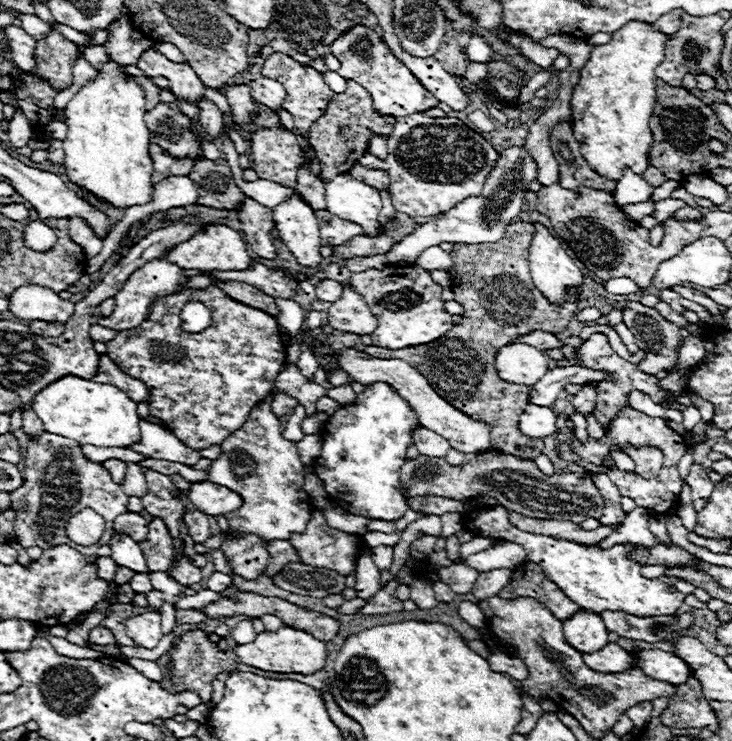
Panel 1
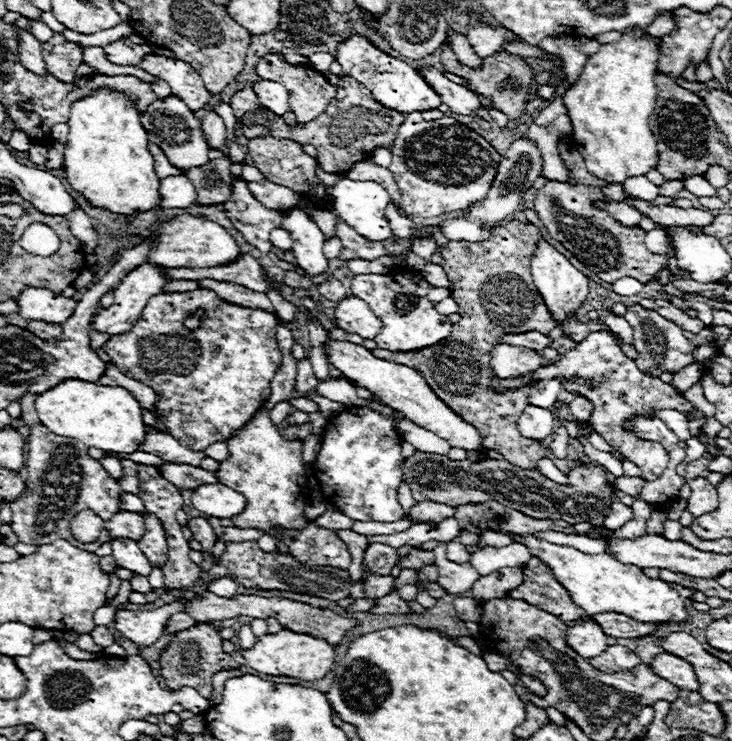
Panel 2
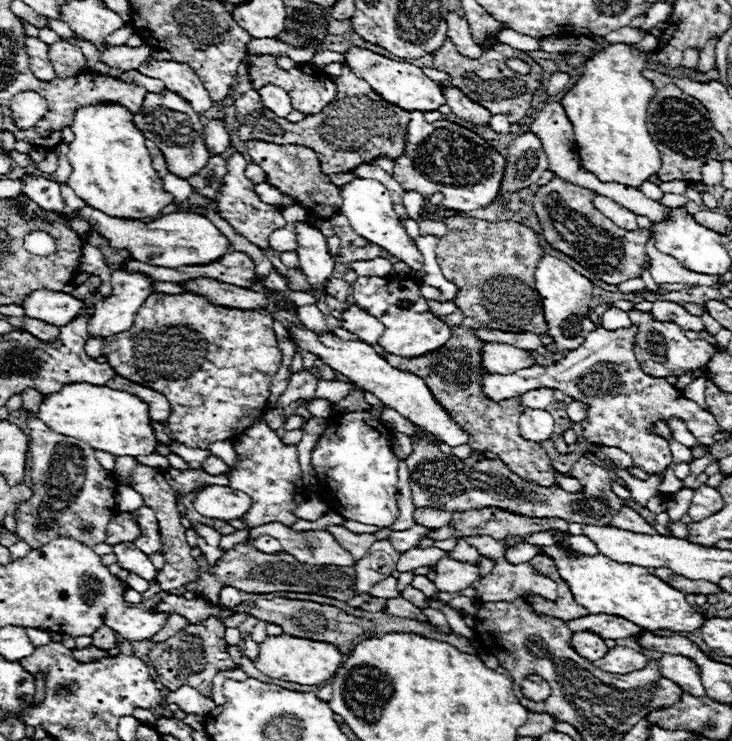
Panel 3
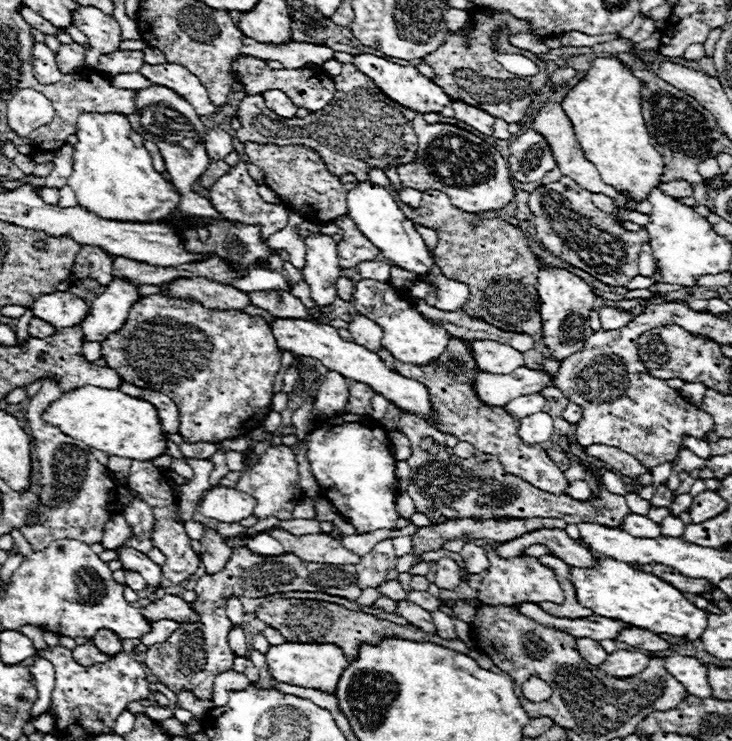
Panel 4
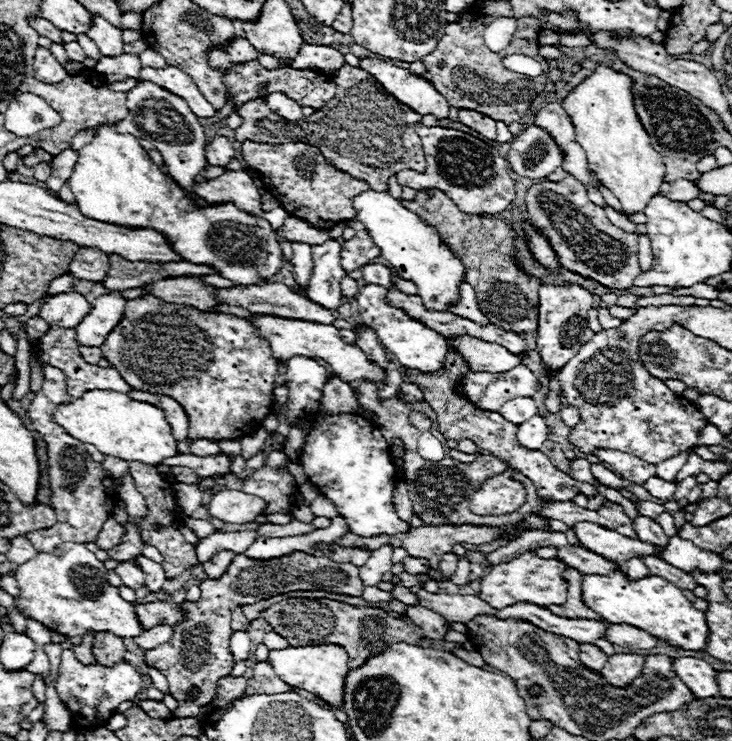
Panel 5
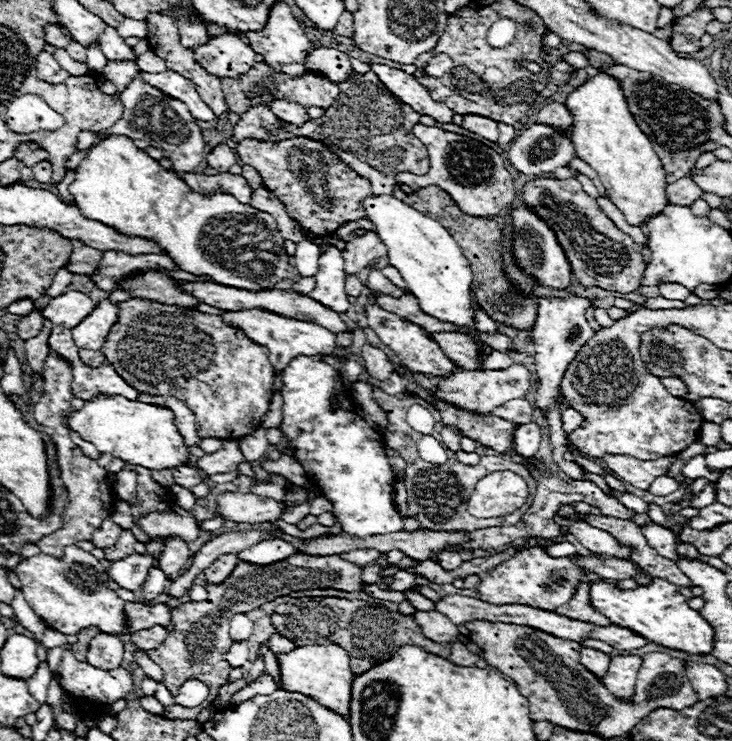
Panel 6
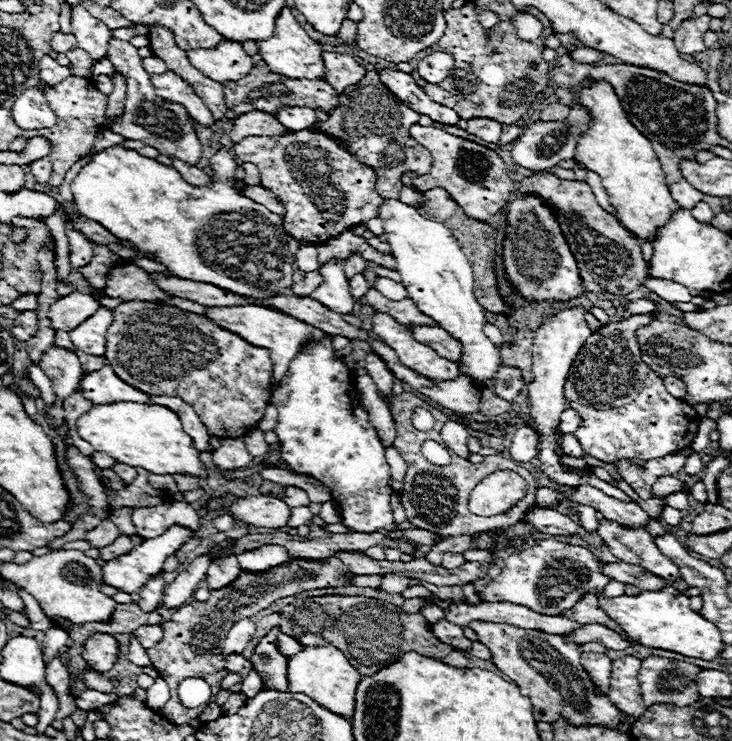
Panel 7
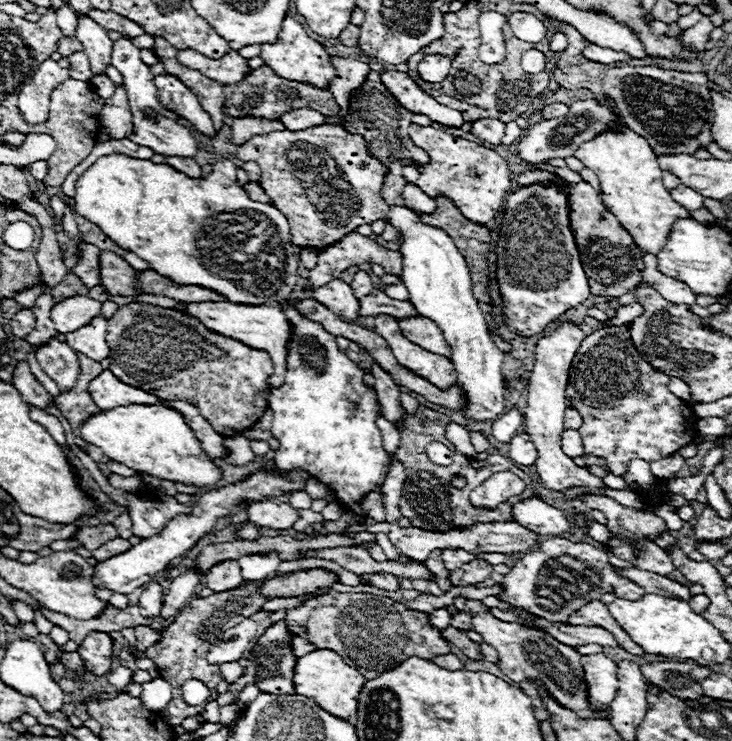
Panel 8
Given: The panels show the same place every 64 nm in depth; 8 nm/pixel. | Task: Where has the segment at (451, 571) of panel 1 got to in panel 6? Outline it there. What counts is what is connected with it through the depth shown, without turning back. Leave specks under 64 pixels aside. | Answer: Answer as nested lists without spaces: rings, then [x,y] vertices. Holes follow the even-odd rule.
[[[442,552],[442,556],[440,556],[440,566],[442,566],[442,568],[454,570],[454,568],[458,568],[460,564],[462,564],[460,554],[456,554],[456,552]]]

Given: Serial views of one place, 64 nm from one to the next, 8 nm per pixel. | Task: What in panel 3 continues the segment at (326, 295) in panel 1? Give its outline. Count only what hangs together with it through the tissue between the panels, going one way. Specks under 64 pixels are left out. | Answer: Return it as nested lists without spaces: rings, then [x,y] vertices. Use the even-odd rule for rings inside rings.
[[[332,278],[330,284],[328,284],[328,294],[342,300],[342,302],[346,302],[348,296],[350,296],[350,284],[342,278]]]

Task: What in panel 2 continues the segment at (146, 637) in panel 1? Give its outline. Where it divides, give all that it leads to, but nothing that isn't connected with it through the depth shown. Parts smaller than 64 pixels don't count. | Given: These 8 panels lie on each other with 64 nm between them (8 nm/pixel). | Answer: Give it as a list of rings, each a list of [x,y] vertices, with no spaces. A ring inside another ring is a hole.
[[[178,601],[160,606],[150,612],[116,610],[114,624],[124,638],[142,646],[150,646],[162,636],[162,630],[168,624],[168,620],[181,611],[184,611],[184,605]]]

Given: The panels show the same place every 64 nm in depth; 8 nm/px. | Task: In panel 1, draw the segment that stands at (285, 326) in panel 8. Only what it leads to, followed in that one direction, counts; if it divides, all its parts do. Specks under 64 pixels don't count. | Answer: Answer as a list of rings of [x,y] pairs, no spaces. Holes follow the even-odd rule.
[[[346,348],[342,350],[338,356],[338,366],[340,370],[344,370],[354,382],[360,382],[360,384],[376,384],[376,382],[384,382],[388,384],[392,390],[396,390],[396,394],[406,400],[410,404],[410,408],[414,410],[414,414],[418,417],[418,421],[421,426],[440,434],[442,438],[446,438],[450,442],[452,448],[460,450],[460,452],[488,452],[492,450],[490,446],[490,430],[486,424],[480,424],[480,422],[474,422],[472,418],[464,416],[460,410],[452,408],[448,402],[444,402],[444,398],[440,398],[432,386],[426,382],[426,378],[416,370],[412,368],[410,364],[406,364],[404,360],[382,360],[382,358],[372,358],[360,350],[354,350],[354,348]]]

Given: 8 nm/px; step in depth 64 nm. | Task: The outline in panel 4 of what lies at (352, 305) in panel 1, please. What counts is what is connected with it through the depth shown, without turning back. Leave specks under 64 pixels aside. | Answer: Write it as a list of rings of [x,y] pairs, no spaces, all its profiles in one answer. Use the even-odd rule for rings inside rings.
[[[356,316],[350,326],[348,326],[352,338],[356,344],[368,348],[370,352],[378,352],[382,348],[380,338],[382,338],[382,330],[378,324],[374,324],[372,320],[364,318],[364,316]]]

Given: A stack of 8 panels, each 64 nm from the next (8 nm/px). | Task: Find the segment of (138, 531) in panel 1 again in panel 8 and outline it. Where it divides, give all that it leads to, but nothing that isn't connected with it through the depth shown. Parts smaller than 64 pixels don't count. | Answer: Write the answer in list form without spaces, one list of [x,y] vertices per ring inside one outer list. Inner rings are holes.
[[[100,524],[100,526],[84,526],[78,530],[76,540],[86,548],[86,550],[96,550],[102,544],[106,544],[108,540],[116,538],[118,532],[114,526],[110,524]]]

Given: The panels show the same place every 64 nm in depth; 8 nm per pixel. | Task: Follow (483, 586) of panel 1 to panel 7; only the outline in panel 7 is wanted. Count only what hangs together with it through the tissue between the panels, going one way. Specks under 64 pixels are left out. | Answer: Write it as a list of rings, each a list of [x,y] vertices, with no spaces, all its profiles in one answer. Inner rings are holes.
[[[542,540],[534,548],[526,548],[508,556],[504,560],[502,574],[482,590],[482,600],[510,602],[532,608],[534,612],[546,616],[562,616],[564,610],[574,608],[574,604],[584,594],[598,594],[608,582],[612,582],[610,576],[602,574],[602,566],[604,562],[596,558],[586,546],[570,546],[560,540]]]

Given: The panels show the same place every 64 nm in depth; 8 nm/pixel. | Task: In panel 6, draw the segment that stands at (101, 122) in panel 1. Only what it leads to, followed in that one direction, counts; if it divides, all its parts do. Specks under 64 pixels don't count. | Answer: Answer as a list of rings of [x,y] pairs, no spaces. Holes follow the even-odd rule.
[[[110,136],[102,144],[94,146],[88,158],[76,168],[70,192],[74,196],[74,204],[84,216],[90,220],[100,220],[124,236],[140,236],[156,242],[182,272],[208,276],[216,284],[240,290],[274,290],[278,288],[278,282],[288,276],[292,258],[284,250],[284,238],[274,216],[252,208],[250,204],[242,204],[232,194],[220,190],[210,196],[190,190],[184,180],[180,180],[172,170],[164,170],[154,158],[138,150],[126,136]]]

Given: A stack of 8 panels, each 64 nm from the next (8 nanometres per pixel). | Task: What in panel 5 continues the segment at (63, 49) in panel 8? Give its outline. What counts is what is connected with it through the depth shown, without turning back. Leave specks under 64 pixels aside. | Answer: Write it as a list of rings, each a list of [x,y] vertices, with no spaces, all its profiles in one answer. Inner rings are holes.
[[[36,18],[36,20],[32,20],[32,26],[36,28],[36,32],[40,32],[40,36],[46,36],[48,40],[52,40],[52,42],[56,42],[56,44],[64,44],[62,42],[62,32],[54,26],[54,24],[50,24],[48,20],[44,20],[44,18]]]

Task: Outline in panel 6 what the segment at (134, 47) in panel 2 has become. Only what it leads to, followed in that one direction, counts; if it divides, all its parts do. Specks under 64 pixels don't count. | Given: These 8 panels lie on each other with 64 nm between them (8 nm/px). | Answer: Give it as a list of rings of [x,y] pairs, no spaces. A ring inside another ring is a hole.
[[[108,62],[102,76],[106,76],[112,84],[116,84],[116,88],[118,88],[116,96],[120,96],[120,92],[124,92],[124,88],[130,84],[130,80],[136,72],[138,72],[136,62]]]

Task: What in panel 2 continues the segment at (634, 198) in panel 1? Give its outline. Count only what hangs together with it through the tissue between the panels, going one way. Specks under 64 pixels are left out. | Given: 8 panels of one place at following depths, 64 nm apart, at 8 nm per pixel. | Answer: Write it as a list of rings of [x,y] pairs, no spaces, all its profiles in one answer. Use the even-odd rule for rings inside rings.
[[[636,176],[628,178],[624,182],[624,190],[642,198],[642,200],[654,200],[658,196],[658,186],[654,186],[646,176]]]

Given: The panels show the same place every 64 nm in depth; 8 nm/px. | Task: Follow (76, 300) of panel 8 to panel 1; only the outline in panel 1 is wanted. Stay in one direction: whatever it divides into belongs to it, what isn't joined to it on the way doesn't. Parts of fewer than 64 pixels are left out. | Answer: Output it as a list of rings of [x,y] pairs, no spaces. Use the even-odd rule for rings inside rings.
[[[20,286],[8,300],[10,312],[22,320],[64,324],[74,312],[74,304],[70,300],[62,300],[56,292],[42,286]]]

